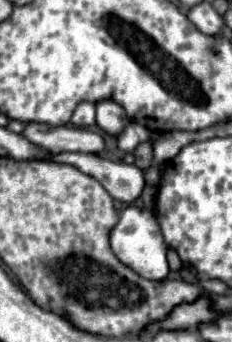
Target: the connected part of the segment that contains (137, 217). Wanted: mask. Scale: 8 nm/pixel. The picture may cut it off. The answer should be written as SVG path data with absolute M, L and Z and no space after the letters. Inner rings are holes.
M128 205L120 211L120 221L110 231L110 247L112 253L130 269L134 269L140 277L162 281L170 273L168 261L166 261L166 245L158 227L158 221L152 211L140 209L134 205Z

